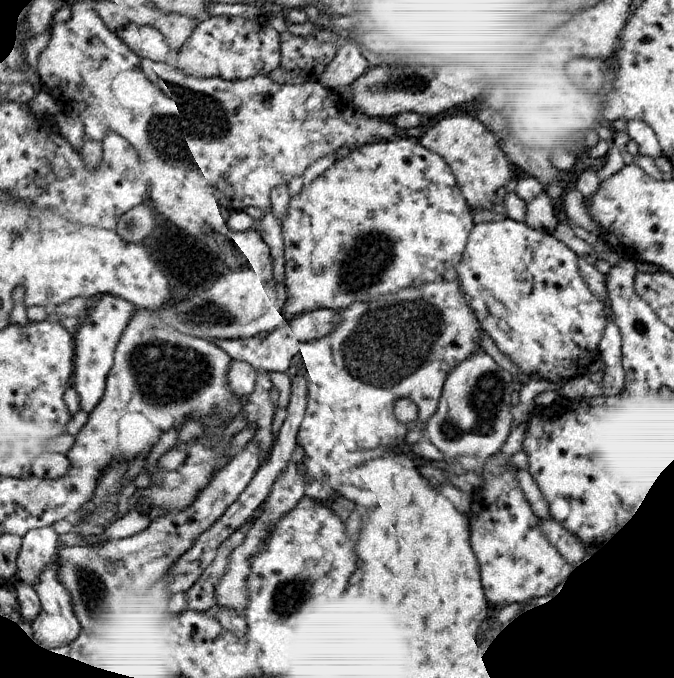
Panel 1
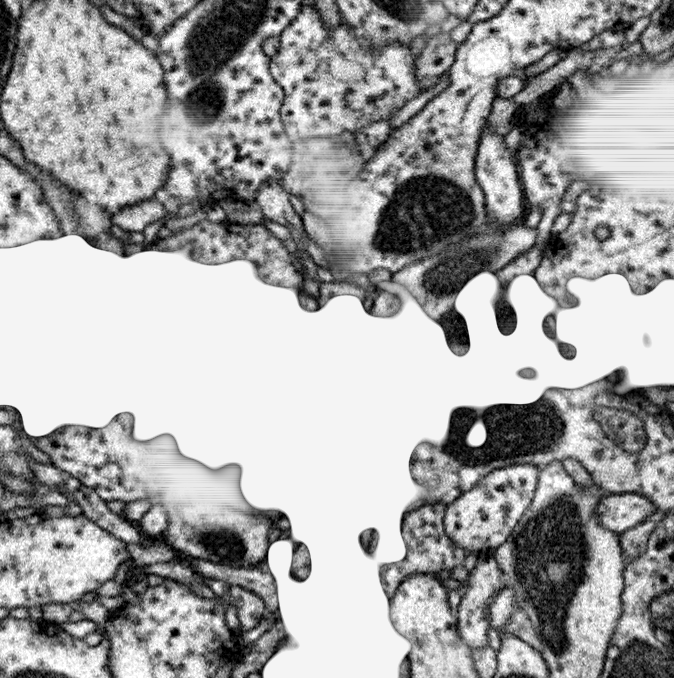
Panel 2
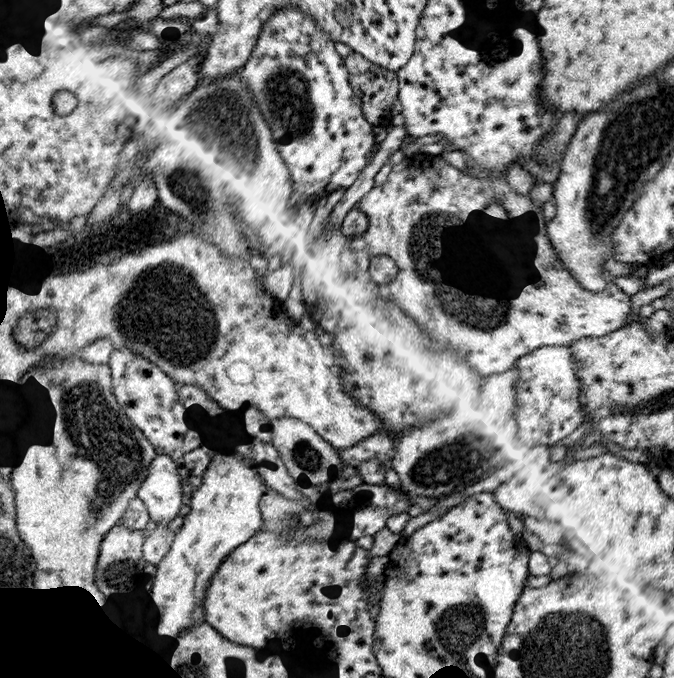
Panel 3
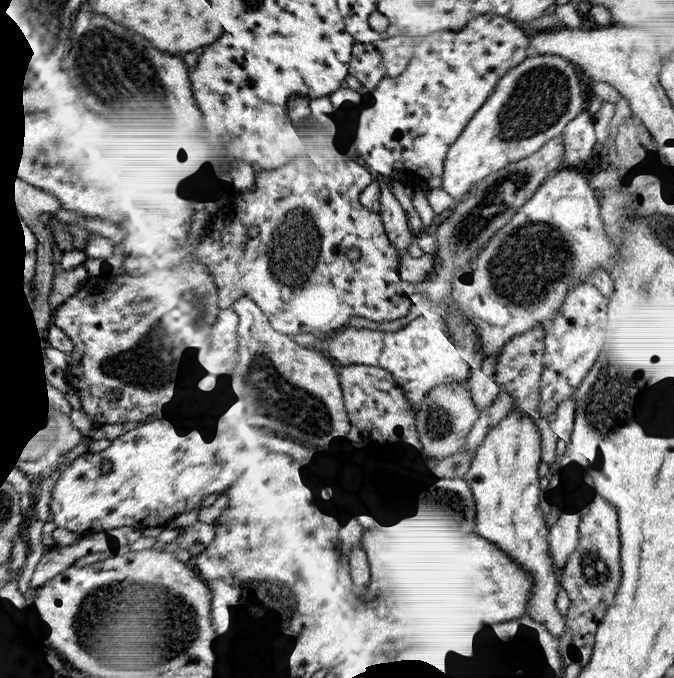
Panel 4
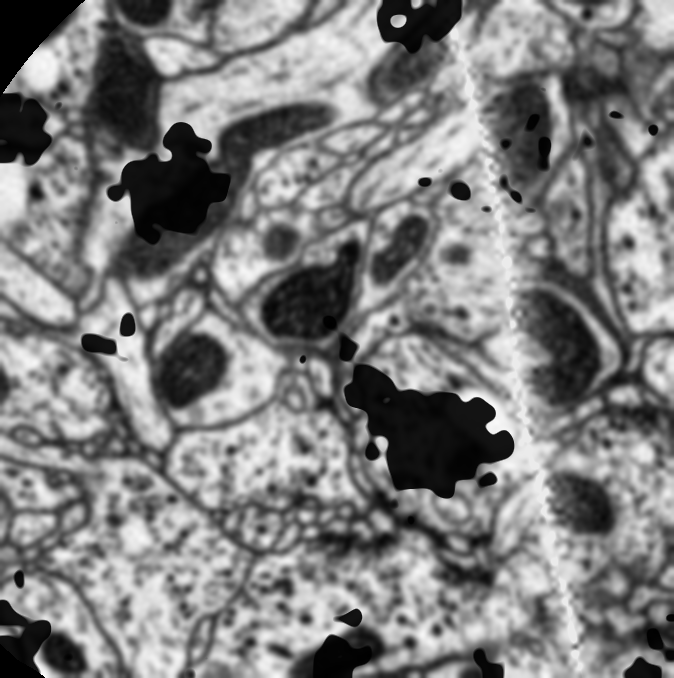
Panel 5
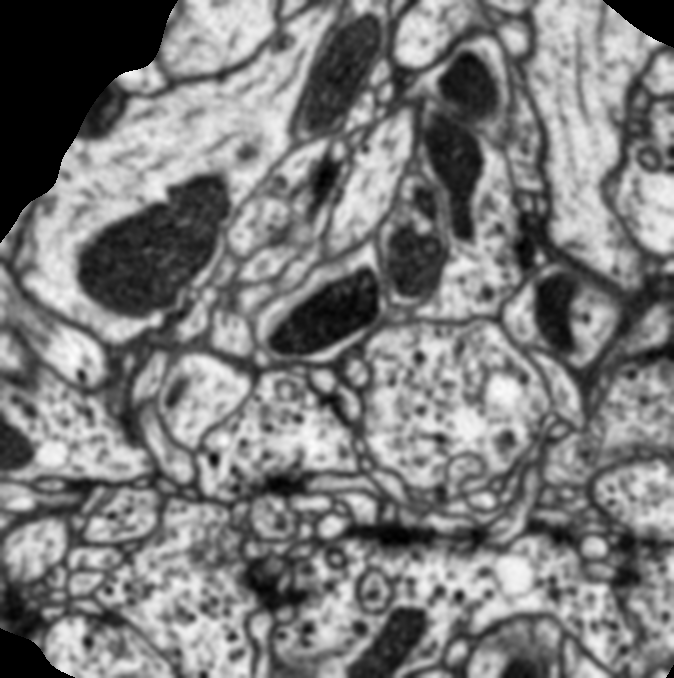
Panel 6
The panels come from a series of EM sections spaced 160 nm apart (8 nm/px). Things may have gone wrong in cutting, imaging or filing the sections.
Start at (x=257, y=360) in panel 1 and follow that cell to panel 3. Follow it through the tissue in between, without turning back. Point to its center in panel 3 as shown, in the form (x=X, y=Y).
(x=483, y=305)

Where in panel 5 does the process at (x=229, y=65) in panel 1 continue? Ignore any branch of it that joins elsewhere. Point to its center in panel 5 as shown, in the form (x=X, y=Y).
(x=278, y=185)

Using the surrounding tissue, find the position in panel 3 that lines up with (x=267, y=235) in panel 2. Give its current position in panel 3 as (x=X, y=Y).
(x=407, y=156)

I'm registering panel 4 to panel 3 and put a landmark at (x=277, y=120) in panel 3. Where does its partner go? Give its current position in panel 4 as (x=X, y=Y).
(x=478, y=106)

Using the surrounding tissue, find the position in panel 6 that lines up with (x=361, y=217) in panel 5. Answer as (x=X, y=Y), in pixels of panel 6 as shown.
(x=380, y=213)

